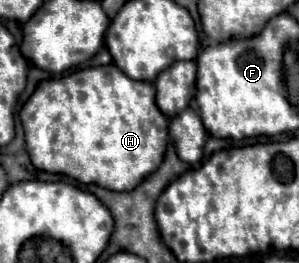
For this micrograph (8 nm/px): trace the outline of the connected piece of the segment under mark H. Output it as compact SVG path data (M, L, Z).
M114 64L82 68L62 78L38 82L20 110L20 120L30 160L38 170L66 174L78 182L94 182L108 190L134 190L160 166L166 150L168 118L156 108L156 88L150 82L136 82L124 76Z

